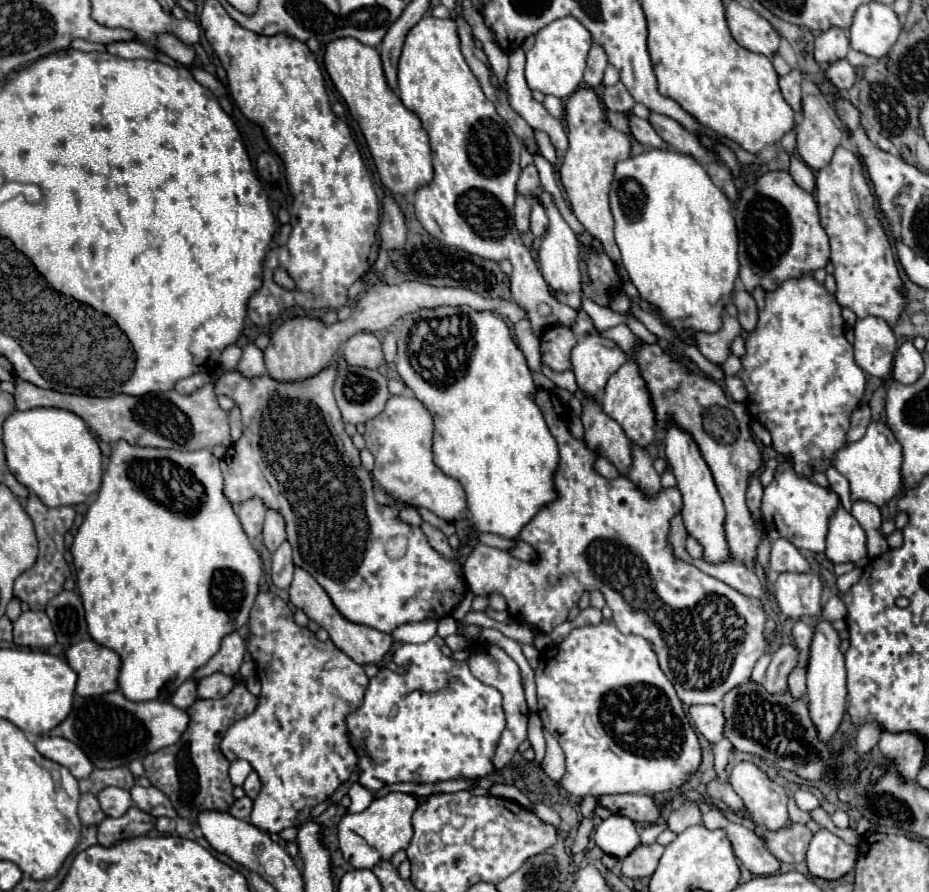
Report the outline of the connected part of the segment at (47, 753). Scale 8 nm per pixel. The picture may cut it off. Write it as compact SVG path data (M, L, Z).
M40 737L40 739L36 739L34 745L36 745L36 749L38 749L38 753L42 757L60 763L76 779L84 779L92 771L90 759L86 759L86 755L80 751L80 747L70 743L68 739L62 739L62 737Z

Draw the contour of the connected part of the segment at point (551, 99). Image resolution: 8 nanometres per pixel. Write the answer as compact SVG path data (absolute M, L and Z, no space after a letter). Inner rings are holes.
M548 95L548 97L544 99L544 107L546 107L546 111L548 111L550 115L554 115L554 117L562 117L562 115L564 115L564 105L562 105L562 101L560 101L558 97L554 97L554 95Z

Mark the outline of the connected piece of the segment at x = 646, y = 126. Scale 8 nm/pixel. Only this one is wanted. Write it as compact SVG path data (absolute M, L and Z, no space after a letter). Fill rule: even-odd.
M628 111L626 117L628 117L630 133L636 137L638 143L642 143L646 147L654 147L654 149L664 149L666 147L666 143L658 137L658 133L652 129L652 125L646 119L636 117L632 111Z

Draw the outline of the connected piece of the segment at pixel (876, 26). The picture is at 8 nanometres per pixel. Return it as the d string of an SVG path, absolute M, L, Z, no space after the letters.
M870 1L856 9L850 27L850 45L870 57L882 57L900 35L898 15L890 5Z

